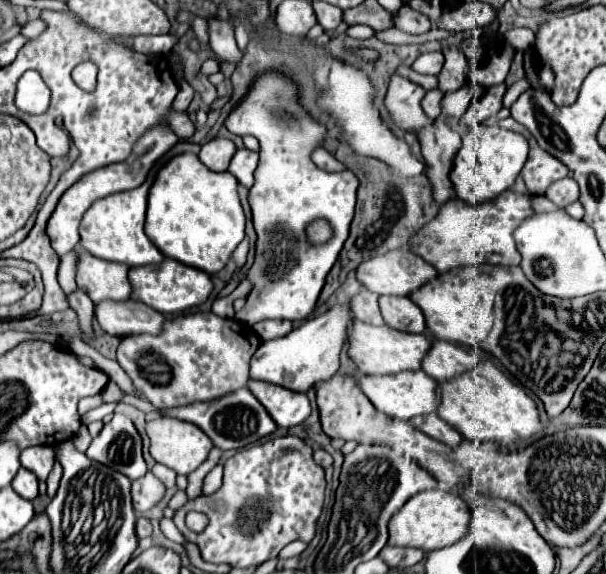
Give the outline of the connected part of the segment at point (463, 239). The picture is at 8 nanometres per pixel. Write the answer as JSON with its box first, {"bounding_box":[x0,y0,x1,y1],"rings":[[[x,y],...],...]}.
{"bounding_box":[409,190,533,274],"rings":[[[511,190],[501,192],[487,204],[469,204],[461,198],[453,198],[441,206],[439,214],[425,224],[417,236],[413,236],[413,244],[409,244],[409,248],[433,264],[439,274],[451,272],[459,266],[517,266],[521,262],[521,254],[515,248],[513,228],[517,228],[529,212],[533,212],[529,198]]]}

